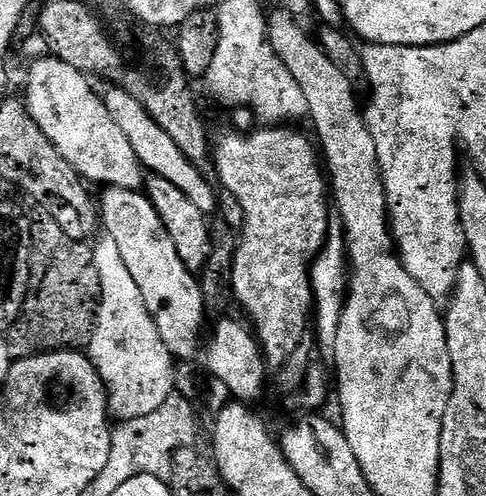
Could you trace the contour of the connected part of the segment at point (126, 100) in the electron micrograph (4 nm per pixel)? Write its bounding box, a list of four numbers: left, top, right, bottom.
[102,87,211,212]

